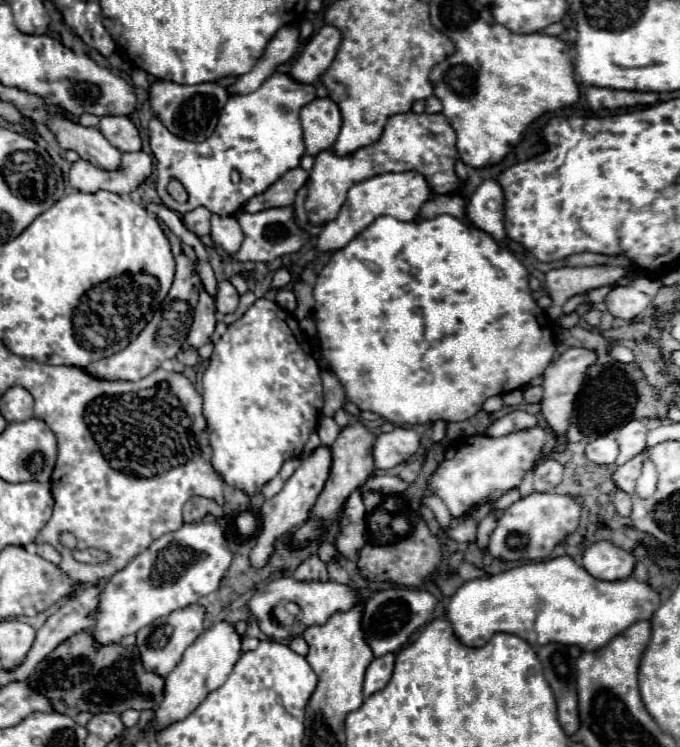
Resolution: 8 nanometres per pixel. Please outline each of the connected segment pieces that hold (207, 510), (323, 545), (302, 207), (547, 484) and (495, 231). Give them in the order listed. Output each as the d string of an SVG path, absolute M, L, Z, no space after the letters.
M202 496L190 498L184 506L184 522L198 522L206 514L214 514L216 518L220 518L224 514L224 508L216 500L206 500Z
M322 540L322 542L320 542L320 546L318 546L318 556L320 556L324 562L334 560L334 558L336 558L336 548L334 548L334 544L330 544L330 542Z
M406 112L388 118L382 138L376 144L358 150L356 154L336 156L332 150L322 150L316 156L308 182L298 190L294 202L294 222L298 224L298 228L304 228L306 234L318 236L322 226L338 216L354 182L362 182L384 172L416 170L426 176L434 194L454 194L460 188L460 178L454 172L454 164L458 160L454 144L456 134L442 114Z
M544 460L534 470L534 492L552 492L562 482L564 468L556 460Z
M486 180L478 186L478 190L472 194L468 204L468 218L472 224L484 232L488 232L494 240L504 238L504 210L502 210L502 188L494 180Z

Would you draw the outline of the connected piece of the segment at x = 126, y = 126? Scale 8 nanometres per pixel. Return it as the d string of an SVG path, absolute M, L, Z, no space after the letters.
M102 116L98 130L120 152L138 152L138 150L142 150L140 134L138 134L134 122L128 116Z

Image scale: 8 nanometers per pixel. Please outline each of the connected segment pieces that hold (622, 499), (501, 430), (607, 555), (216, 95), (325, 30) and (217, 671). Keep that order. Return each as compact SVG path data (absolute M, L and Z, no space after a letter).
M616 490L616 494L614 494L614 506L616 506L616 512L620 516L630 516L632 500L630 500L630 496L624 490Z
M514 410L514 412L508 412L506 416L494 420L486 434L496 438L496 436L504 436L504 434L524 430L524 428L532 428L532 426L536 426L536 416L530 416L524 410Z
M608 540L590 544L584 550L582 566L598 580L622 580L634 570L634 556Z
M158 80L156 84L150 86L152 112L162 120L162 124L172 134L186 138L186 140L192 140L192 142L202 142L214 132L216 122L218 122L214 118L224 108L228 96L230 96L228 88L220 86L218 82L204 82L204 84L196 84L196 86L186 86L186 84Z
M326 24L312 38L306 44L304 52L300 54L300 58L292 62L290 70L290 76L302 84L314 84L322 76L322 72L326 72L326 68L332 64L338 52L338 44L342 42L342 32Z
M222 620L208 628L206 632L202 632L198 640L184 652L180 664L166 676L164 700L160 708L156 708L152 730L164 728L176 720L186 718L212 690L222 686L222 682L228 678L240 656L242 656L242 636L236 632L234 624Z

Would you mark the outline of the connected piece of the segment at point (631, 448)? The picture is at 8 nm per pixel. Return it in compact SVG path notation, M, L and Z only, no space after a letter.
M632 420L626 426L622 426L618 430L618 446L620 446L620 454L616 458L616 466L628 462L632 456L640 454L646 448L646 426L640 420Z

